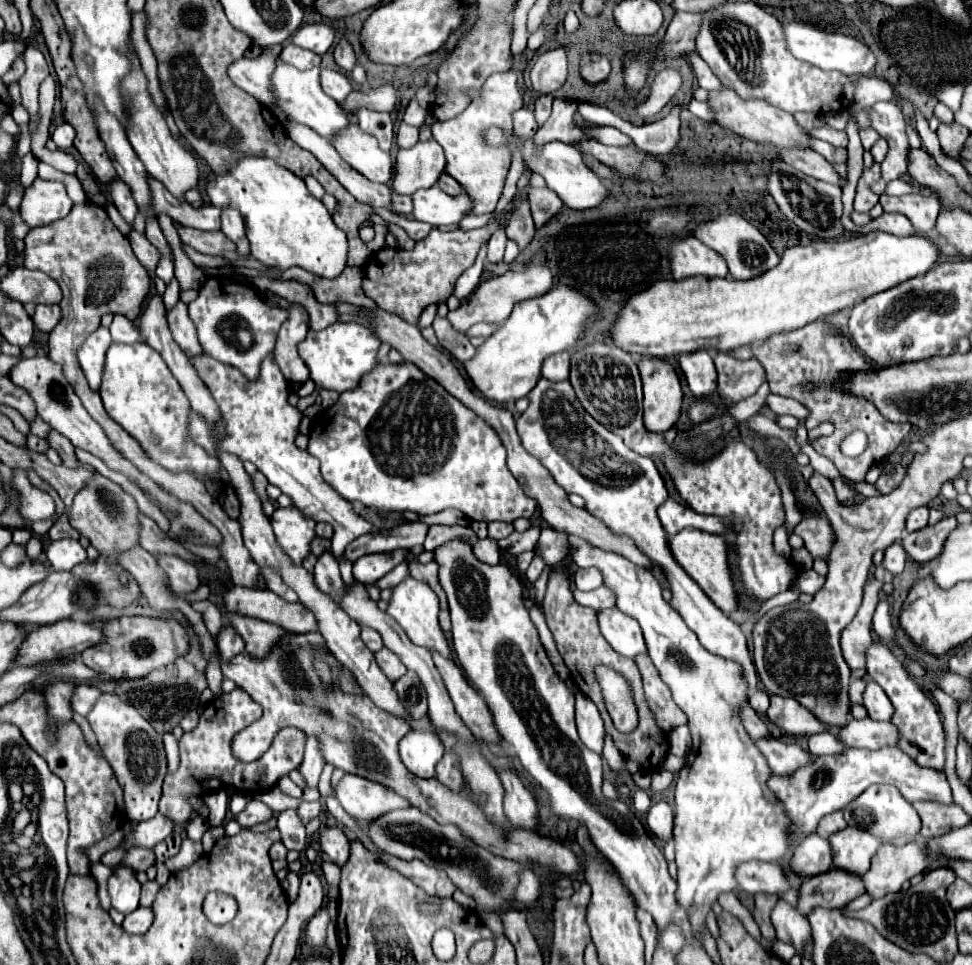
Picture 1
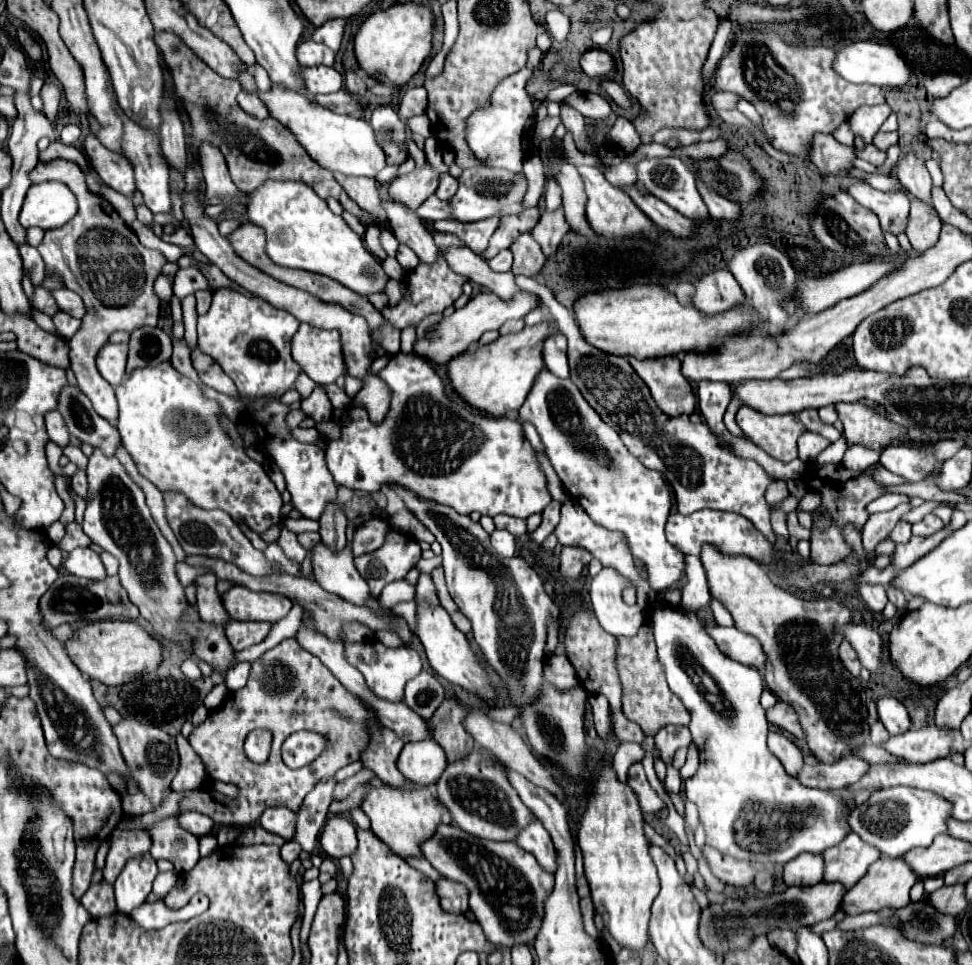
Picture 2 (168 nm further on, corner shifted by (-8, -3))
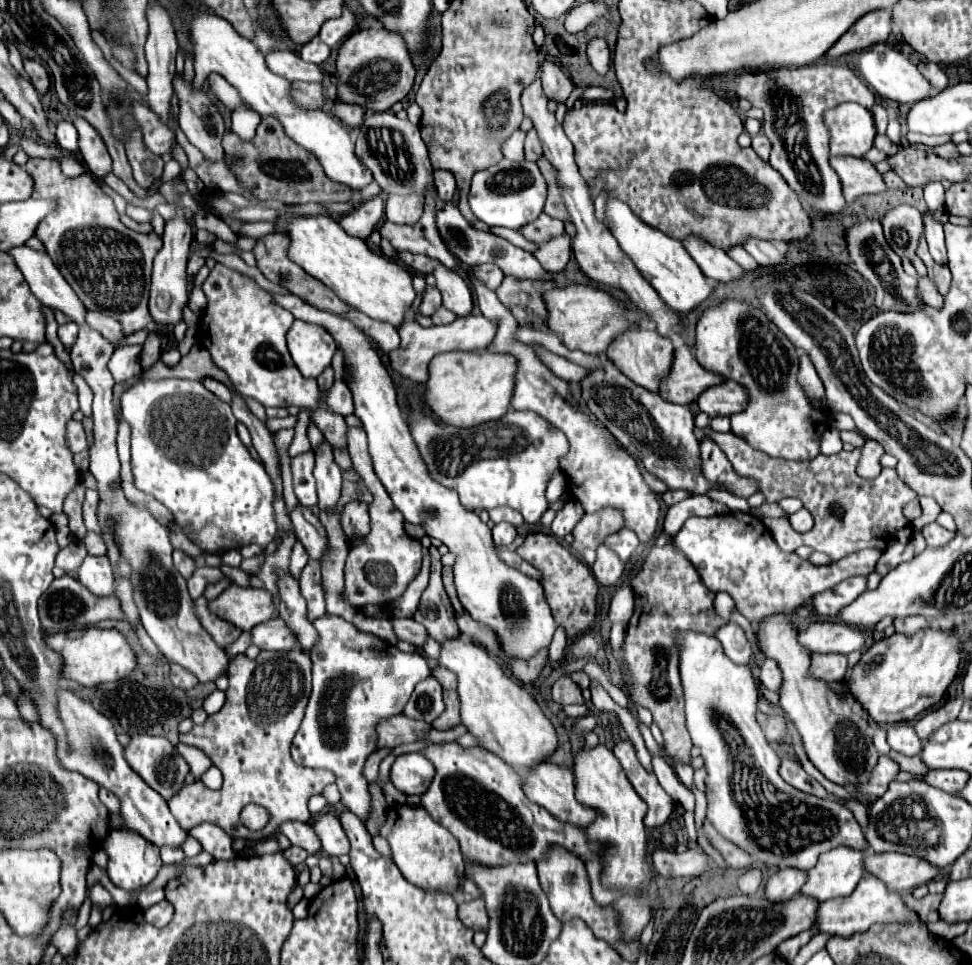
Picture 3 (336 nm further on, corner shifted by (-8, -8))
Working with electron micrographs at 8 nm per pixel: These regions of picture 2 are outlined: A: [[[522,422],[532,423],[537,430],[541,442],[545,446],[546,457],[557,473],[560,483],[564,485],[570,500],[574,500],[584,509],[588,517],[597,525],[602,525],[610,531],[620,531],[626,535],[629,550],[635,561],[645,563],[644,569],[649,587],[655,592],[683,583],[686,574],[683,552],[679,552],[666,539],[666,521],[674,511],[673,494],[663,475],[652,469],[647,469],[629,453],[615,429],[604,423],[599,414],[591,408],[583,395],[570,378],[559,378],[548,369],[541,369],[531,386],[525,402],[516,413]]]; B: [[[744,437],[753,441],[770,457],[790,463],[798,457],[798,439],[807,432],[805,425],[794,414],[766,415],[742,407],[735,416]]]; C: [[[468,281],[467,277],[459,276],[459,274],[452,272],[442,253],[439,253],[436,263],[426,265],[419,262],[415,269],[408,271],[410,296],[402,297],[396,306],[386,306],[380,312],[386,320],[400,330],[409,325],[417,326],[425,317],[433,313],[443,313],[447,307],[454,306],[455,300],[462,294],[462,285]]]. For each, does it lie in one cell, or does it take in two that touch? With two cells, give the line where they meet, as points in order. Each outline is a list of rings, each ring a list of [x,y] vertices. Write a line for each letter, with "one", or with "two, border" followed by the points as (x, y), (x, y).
A: one
B: one
C: one

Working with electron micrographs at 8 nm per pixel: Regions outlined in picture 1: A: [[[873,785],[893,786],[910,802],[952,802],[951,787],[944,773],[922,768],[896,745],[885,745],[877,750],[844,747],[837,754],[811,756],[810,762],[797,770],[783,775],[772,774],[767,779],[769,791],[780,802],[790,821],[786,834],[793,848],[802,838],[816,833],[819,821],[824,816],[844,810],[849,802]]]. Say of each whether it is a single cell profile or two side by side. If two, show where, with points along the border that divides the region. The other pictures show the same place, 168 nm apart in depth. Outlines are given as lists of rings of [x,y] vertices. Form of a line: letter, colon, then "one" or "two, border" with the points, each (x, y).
A: one

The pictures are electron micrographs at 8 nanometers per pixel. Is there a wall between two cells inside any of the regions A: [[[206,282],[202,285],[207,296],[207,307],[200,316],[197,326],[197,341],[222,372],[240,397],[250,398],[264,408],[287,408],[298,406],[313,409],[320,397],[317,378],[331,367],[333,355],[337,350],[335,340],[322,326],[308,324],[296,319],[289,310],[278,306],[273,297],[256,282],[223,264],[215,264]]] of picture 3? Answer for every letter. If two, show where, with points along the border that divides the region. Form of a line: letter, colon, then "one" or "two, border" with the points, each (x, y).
A: two, border (296, 319), (285, 335), (289, 355), (294, 365), (306, 377), (316, 379)

